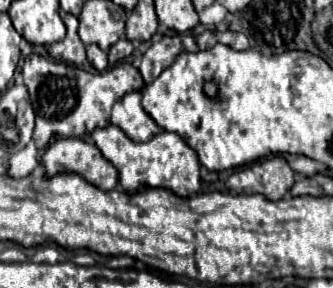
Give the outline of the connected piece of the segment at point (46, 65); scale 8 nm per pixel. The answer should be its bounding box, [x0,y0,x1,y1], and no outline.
[23,54,145,150]

